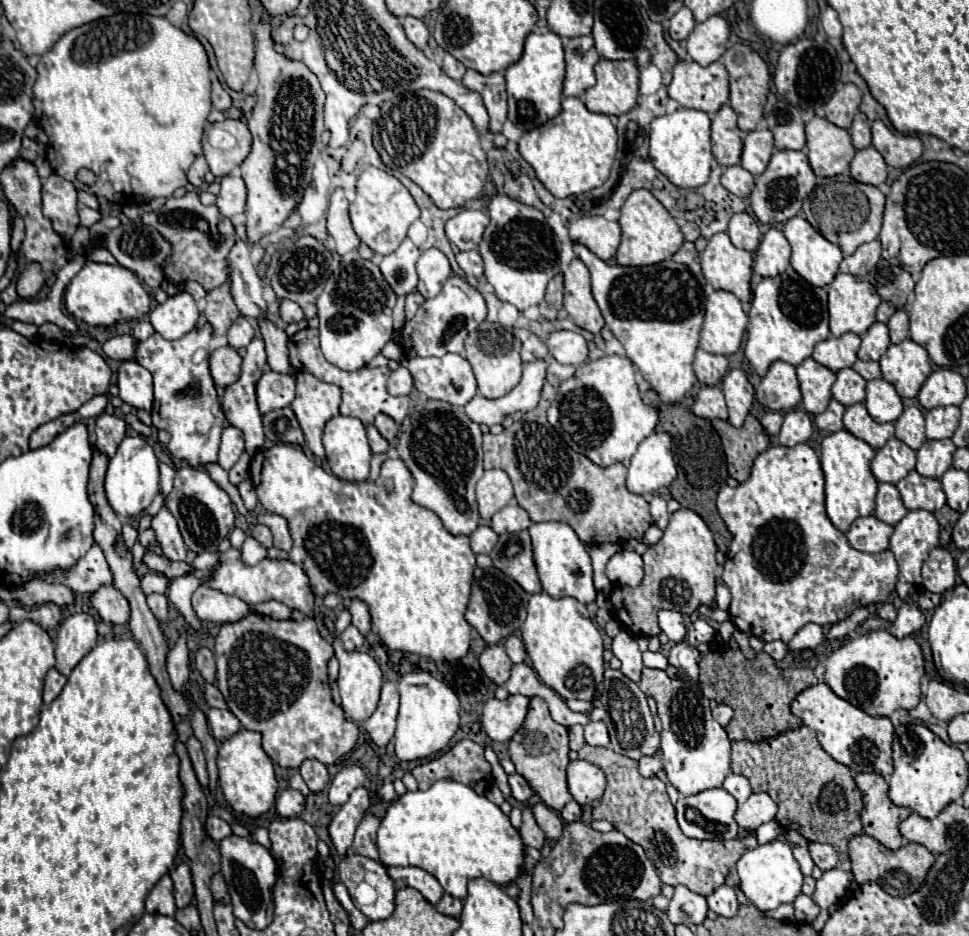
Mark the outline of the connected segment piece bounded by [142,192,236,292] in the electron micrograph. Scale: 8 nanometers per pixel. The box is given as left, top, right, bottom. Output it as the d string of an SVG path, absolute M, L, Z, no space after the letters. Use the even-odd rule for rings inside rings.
M188 192L184 198L166 198L162 210L144 214L142 222L154 226L168 242L174 244L174 254L164 268L168 280L196 280L206 288L206 292L210 292L228 278L230 266L226 262L226 254L230 254L236 242L234 226L218 212L216 206L204 206L196 192Z

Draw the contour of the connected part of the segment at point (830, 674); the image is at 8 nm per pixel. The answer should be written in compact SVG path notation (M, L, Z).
M874 630L848 640L842 648L834 650L826 660L826 684L840 698L856 704L870 716L890 716L894 710L912 710L918 706L924 676L922 650L912 636L896 638L888 630Z

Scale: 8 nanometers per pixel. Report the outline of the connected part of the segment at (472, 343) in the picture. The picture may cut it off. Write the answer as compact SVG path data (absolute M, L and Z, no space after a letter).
M482 322L466 338L466 360L472 364L472 370L478 380L478 390L486 398L500 398L508 394L522 378L522 358L520 346L516 344L514 334L498 322Z

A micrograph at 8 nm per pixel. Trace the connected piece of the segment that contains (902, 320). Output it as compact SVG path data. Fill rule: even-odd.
M898 310L890 320L888 320L888 328L890 328L890 338L892 344L898 344L902 340L908 338L908 312L906 310Z

